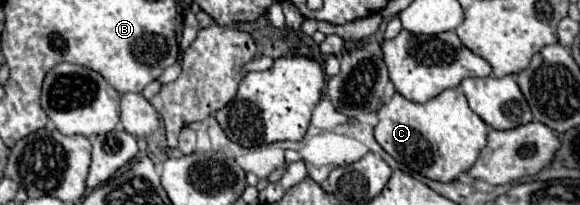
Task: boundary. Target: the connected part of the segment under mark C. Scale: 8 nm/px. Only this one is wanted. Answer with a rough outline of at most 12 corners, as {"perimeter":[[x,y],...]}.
{"perimeter":[[460,88],[426,104],[394,94],[376,142],[438,182],[468,172],[488,124]]}

